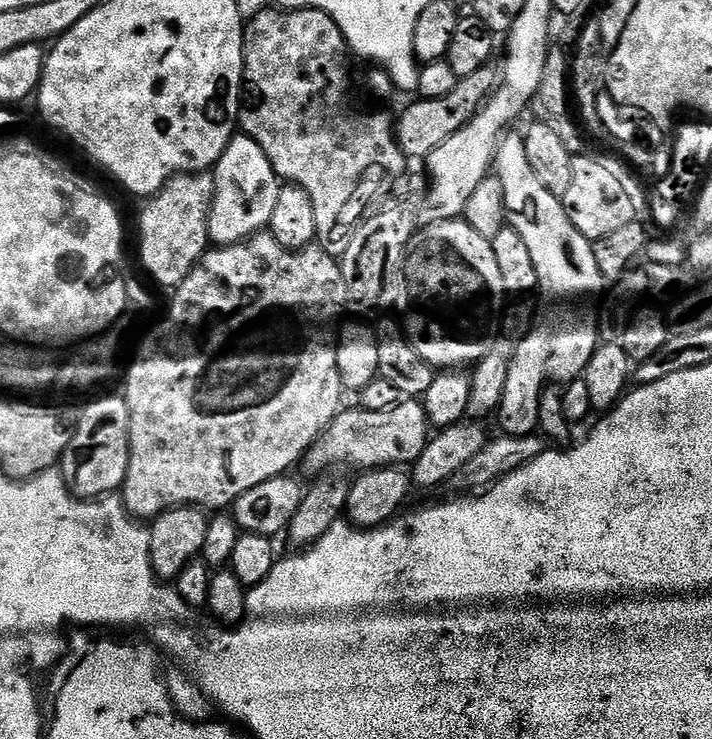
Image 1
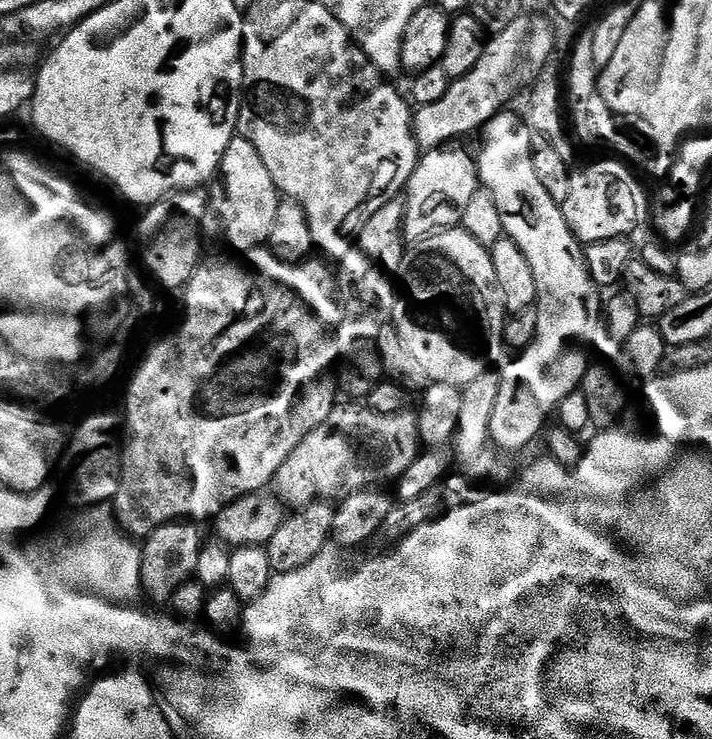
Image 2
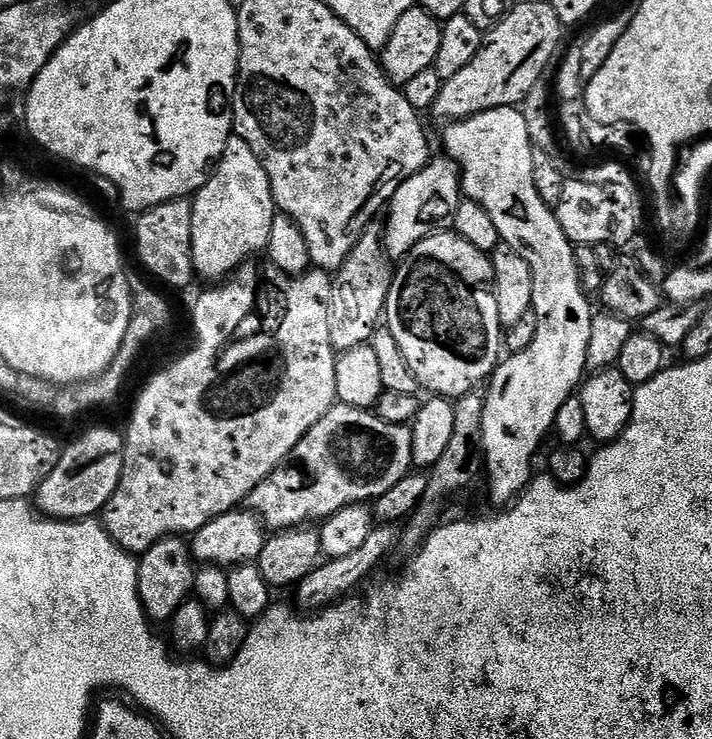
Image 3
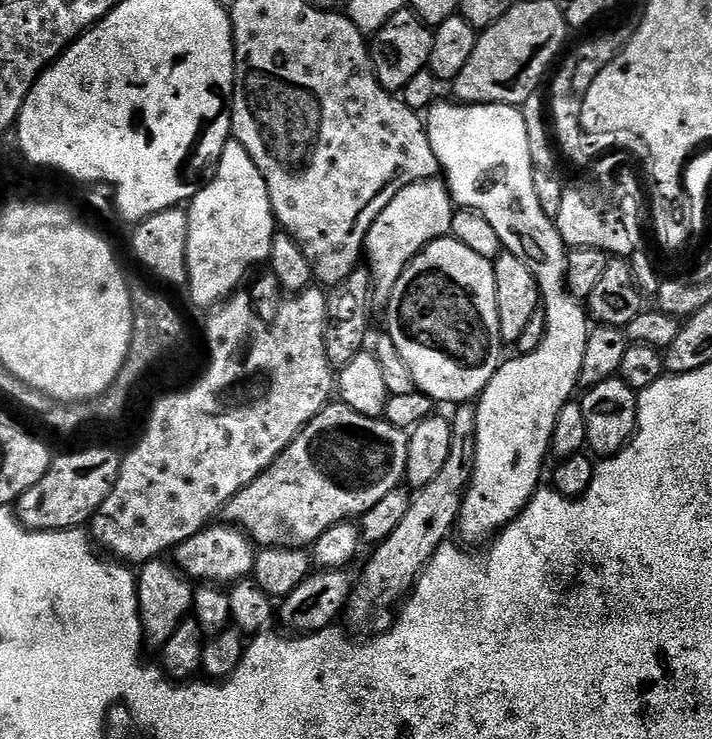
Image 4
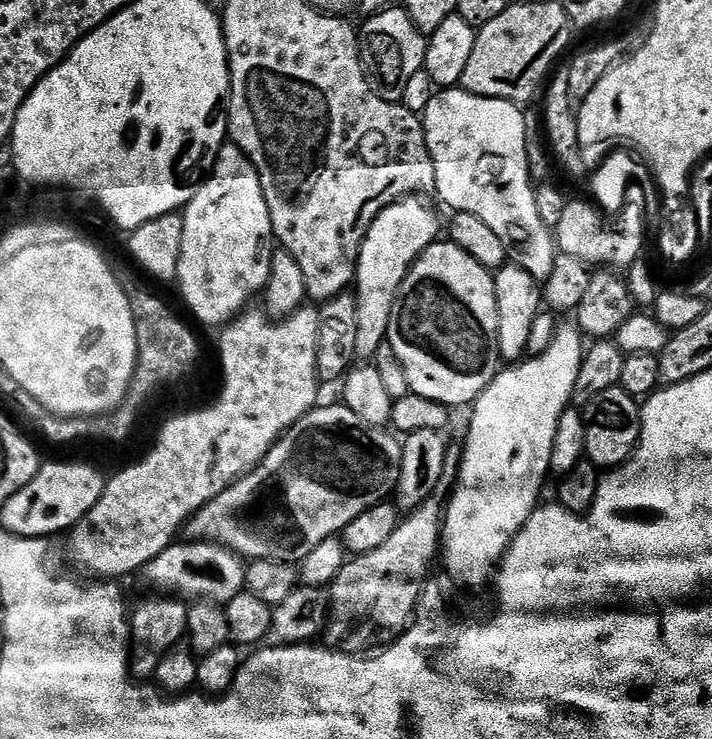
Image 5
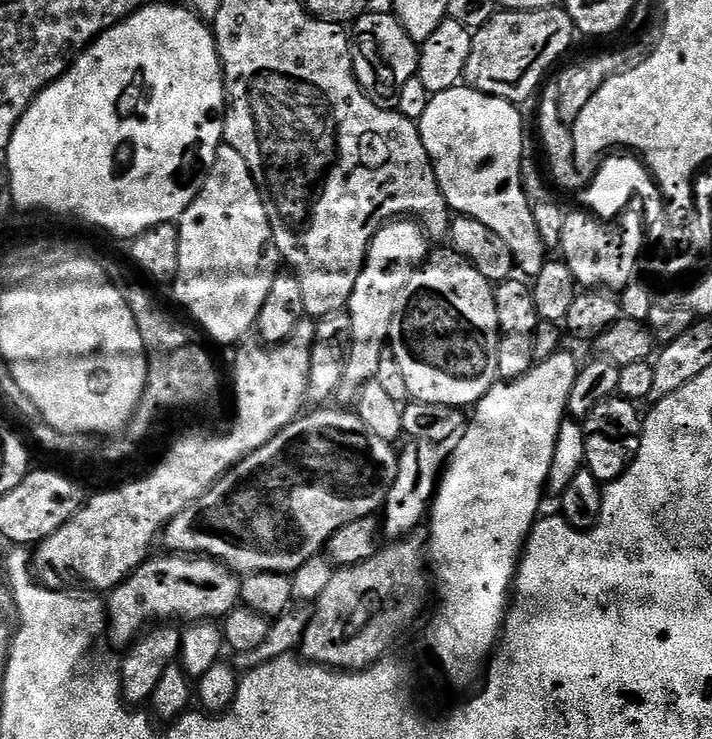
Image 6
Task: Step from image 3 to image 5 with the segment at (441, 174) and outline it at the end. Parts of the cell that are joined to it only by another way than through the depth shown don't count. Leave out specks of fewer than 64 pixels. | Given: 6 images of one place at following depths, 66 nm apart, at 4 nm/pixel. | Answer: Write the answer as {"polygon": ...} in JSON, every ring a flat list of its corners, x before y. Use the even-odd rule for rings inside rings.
{"polygon":[[413,194,386,206,374,218,370,230,360,247,356,263,354,295,358,306,358,334,354,337,356,355,360,358,375,357,378,346,386,343,390,326,390,310,406,274,427,248,442,236,442,224,427,199]]}

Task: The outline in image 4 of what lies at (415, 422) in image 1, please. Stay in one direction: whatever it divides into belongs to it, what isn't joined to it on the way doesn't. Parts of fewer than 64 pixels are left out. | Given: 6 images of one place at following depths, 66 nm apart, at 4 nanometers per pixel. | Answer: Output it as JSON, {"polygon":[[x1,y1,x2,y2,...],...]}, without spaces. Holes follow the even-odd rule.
{"polygon":[[343,402,329,403,292,439,263,474,251,480,224,505,223,519,239,528,260,548,307,549,331,527,363,516,378,506,390,490,401,487,405,479,408,437,405,429,395,428,383,418,363,416,353,408,347,408]]}

